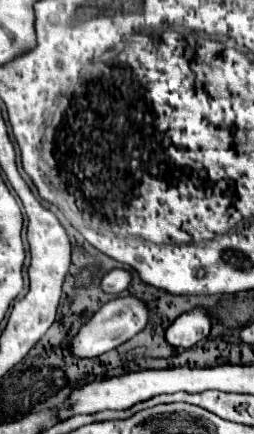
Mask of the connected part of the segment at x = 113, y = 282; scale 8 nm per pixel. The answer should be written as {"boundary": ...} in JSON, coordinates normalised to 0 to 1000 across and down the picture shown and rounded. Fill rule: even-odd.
{"boundary":[[[449,620],[433,629],[417,629],[394,647],[394,661],[409,675],[480,675],[496,671],[512,657],[512,629],[488,620]]]}

